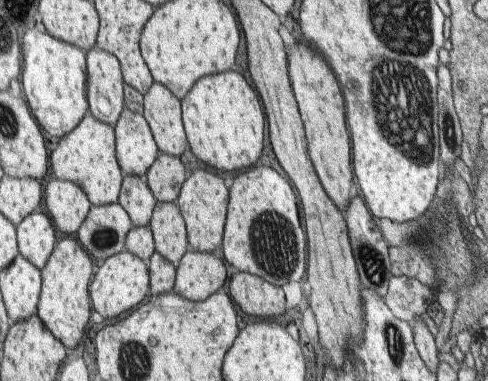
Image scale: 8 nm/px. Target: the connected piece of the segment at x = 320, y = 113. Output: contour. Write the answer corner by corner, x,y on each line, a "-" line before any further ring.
297,43
290,57
292,90
303,120
310,160
316,174
340,212
344,213
350,198
350,188
356,182
352,168
351,138
346,122
346,106
340,84
332,68
318,50

